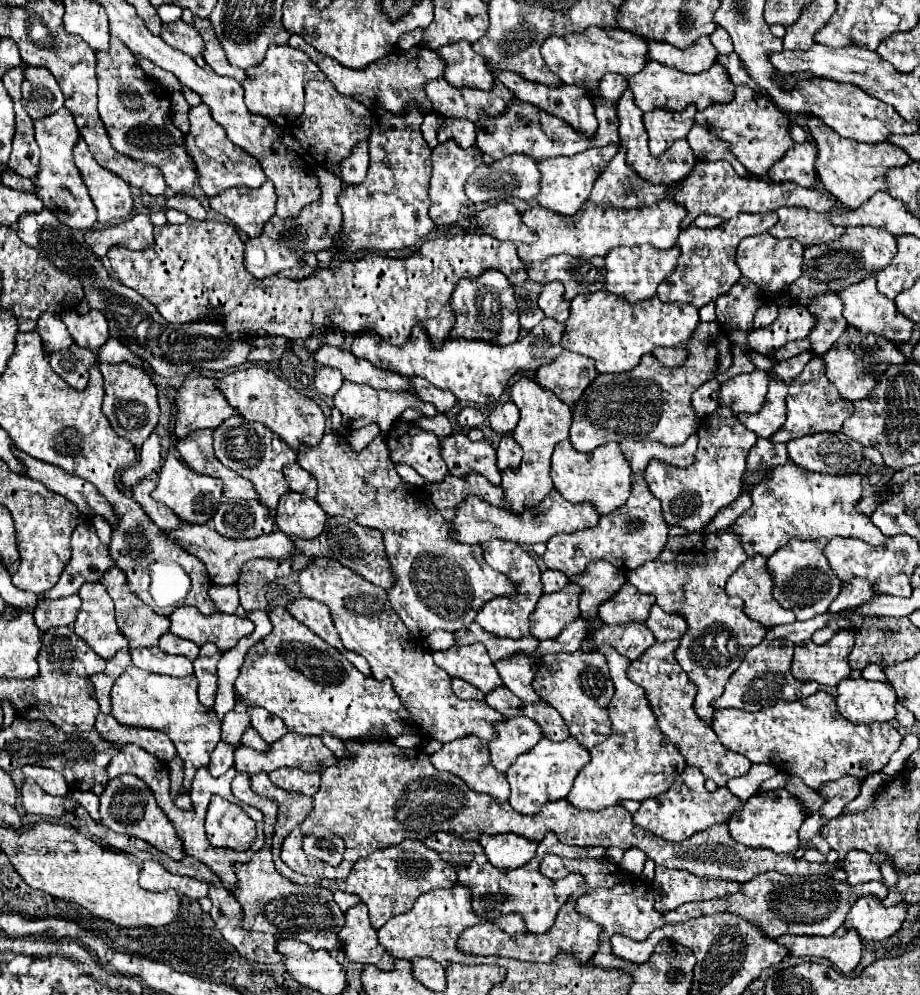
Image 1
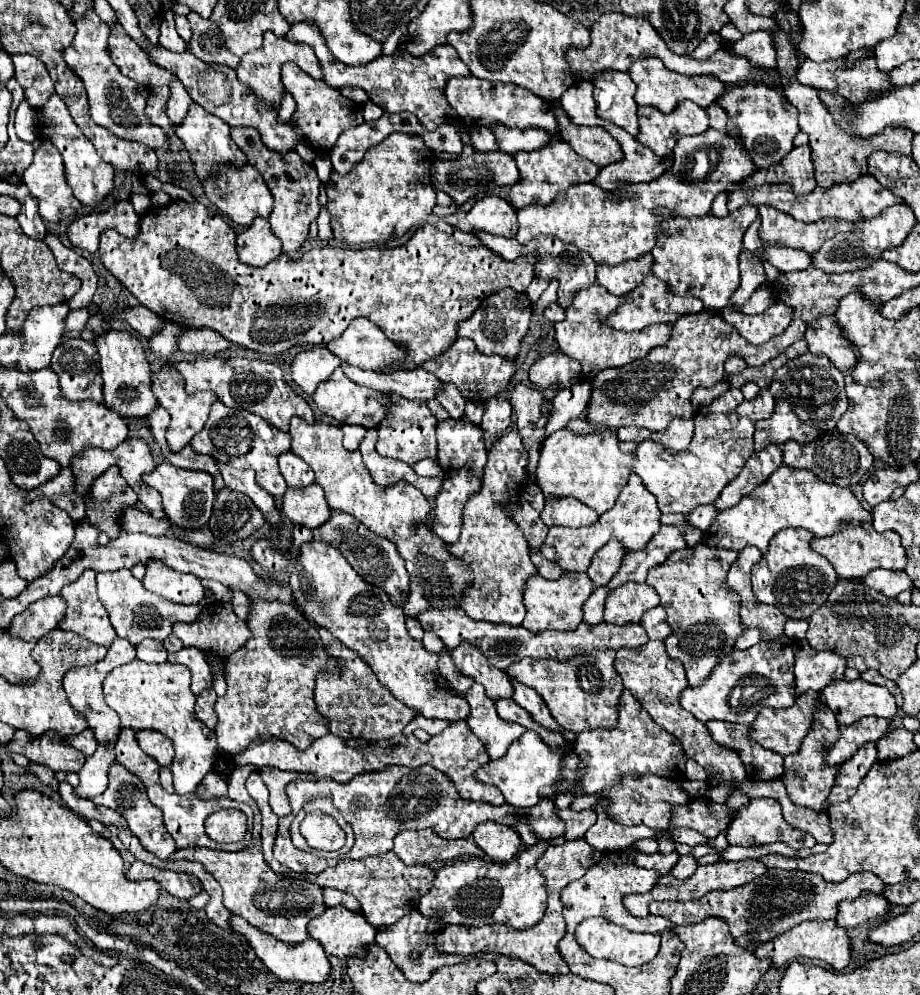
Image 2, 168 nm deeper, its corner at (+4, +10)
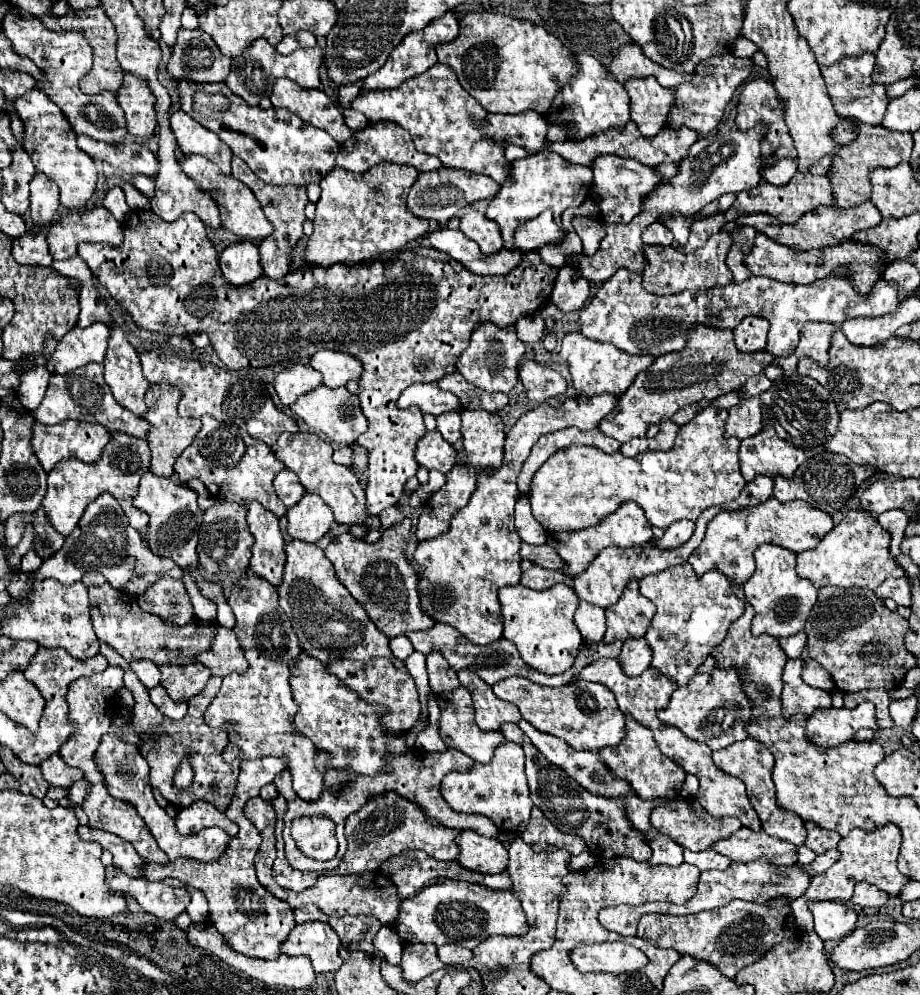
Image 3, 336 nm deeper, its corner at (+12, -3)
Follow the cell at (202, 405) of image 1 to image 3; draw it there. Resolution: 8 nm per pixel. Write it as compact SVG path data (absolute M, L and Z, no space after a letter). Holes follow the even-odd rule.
M156 384L156 386L150 386L146 392L146 406L148 406L146 420L154 426L154 430L150 430L150 436L148 436L148 444L152 450L150 470L156 476L172 476L180 450L184 450L188 442L192 442L192 438L198 434L202 426L200 418L180 418L178 402L180 402L180 390L170 384Z

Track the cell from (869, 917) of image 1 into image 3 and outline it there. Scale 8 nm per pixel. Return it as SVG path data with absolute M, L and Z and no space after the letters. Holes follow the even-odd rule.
M808 902L814 916L814 932L822 940L840 940L856 928L858 914L840 902Z

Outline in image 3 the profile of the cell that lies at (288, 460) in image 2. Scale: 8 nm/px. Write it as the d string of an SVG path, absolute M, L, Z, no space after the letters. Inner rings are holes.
M284 468L282 472L276 474L274 478L274 490L280 496L280 500L290 508L296 502L300 502L300 498L304 496L304 488L300 484L300 480L296 478L296 474L288 468Z

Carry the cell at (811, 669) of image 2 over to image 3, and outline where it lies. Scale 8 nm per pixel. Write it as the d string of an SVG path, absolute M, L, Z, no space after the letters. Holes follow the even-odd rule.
M802 657L788 659L782 675L782 716L790 718L794 714L810 716L814 708L830 708L830 692L812 688L802 680L805 661Z

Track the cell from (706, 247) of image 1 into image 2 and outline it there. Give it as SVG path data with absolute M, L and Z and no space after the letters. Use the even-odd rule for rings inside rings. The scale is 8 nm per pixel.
M744 205L724 219L708 215L694 219L672 217L662 221L656 231L658 243L652 249L652 273L670 285L674 293L698 297L704 301L704 307L712 311L724 309L740 285L738 255L742 251L742 235L756 217L758 209L754 205Z

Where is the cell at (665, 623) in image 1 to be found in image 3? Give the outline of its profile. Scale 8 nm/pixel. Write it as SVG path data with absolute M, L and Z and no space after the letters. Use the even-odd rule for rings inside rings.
M628 638L628 642L624 642L620 664L626 674L640 676L650 666L650 662L652 662L652 648L648 646L646 638Z

